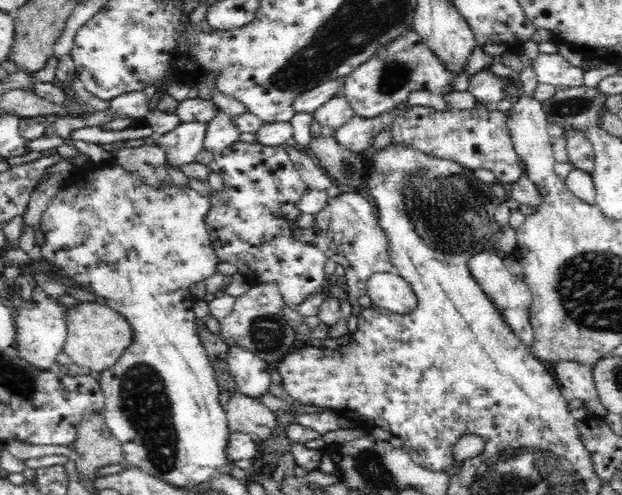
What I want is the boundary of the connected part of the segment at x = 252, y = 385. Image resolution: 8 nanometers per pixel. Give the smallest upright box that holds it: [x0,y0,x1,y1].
[227,347,274,400]

